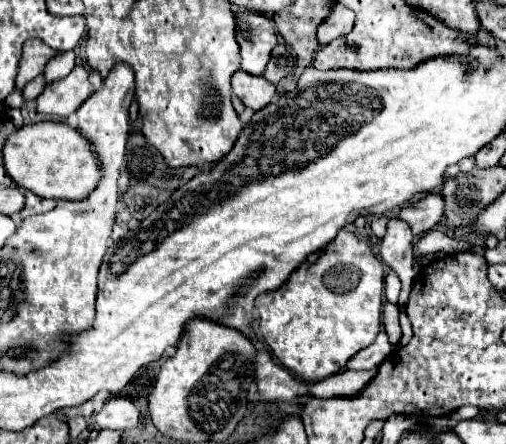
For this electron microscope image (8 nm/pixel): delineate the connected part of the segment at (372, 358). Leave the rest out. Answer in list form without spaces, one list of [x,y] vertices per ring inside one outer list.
[[[382,327],[378,338],[364,350],[360,350],[356,356],[352,356],[346,364],[346,370],[374,370],[378,368],[388,356],[392,354],[392,346],[388,342],[388,336]]]

